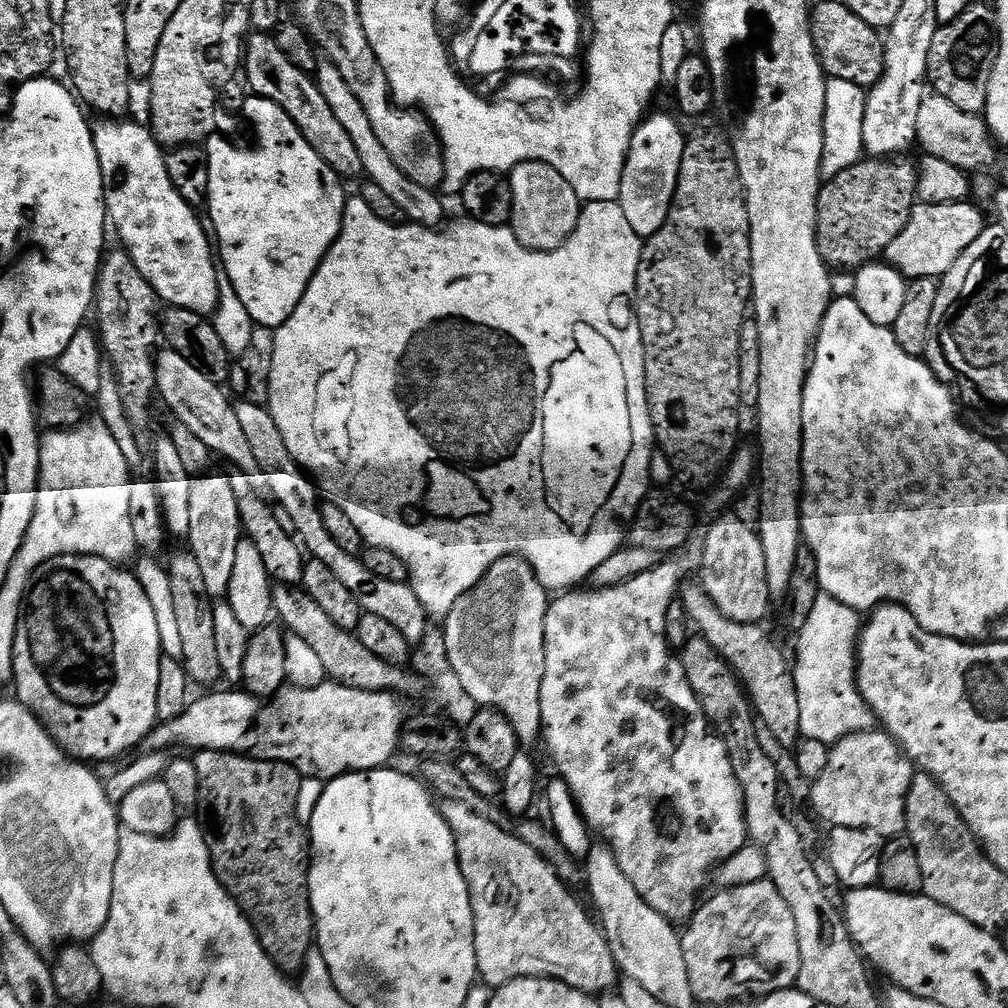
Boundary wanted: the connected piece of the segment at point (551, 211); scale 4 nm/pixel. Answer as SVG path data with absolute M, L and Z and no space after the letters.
M522 162L514 166L510 173L510 183L510 227L518 242L535 252L555 252L558 246L562 246L562 242L566 242L566 238L570 238L574 226L578 226L582 201L578 198L574 186L570 186L570 182L566 182L566 178L558 174L558 170L542 162Z

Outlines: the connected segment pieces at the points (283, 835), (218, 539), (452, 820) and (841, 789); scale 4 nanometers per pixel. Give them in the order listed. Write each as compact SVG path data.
M205 748L194 756L200 795L198 812L201 812L199 815L212 870L252 923L252 929L270 962L274 962L279 972L298 974L304 969L306 954L314 947L312 907L308 897L310 836L296 817L302 777L294 766L286 762L240 755L244 754L236 750Z
M206 478L190 479L190 528L186 544L202 569L207 595L224 598L227 597L230 576L238 562L239 556L236 555L240 552L242 525L238 502L234 502L234 490L230 490L230 479L222 478L214 482L204 479Z
M445 799L443 803L439 805L439 809L452 831L452 838L456 843L456 858L460 863L462 878L466 880L466 886L468 887L470 906L472 907L474 954L476 955L476 970L479 979L483 981L485 985L499 986L505 984L507 980L514 980L519 976L545 976L547 980L557 980L566 986L577 988L580 992L589 994L607 993L609 990L615 989L618 984L618 969L616 967L616 959L613 958L612 951L608 945L608 940L604 936L603 931L598 927L597 921L593 919L593 917L591 920L591 918L584 913L583 906L572 897L571 890L560 881L561 873L547 864L533 848L526 846L526 842L522 842L518 839L508 828L494 826L494 822L482 818L482 814L474 814L474 810L470 810L470 806L464 806L462 802Z
M873 726L843 736L828 750L826 770L810 784L810 805L828 823L837 828L867 828L873 834L881 832L884 838L896 838L904 832L904 802L908 783L912 780L914 768L900 751L900 745L893 736Z

